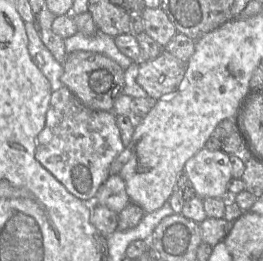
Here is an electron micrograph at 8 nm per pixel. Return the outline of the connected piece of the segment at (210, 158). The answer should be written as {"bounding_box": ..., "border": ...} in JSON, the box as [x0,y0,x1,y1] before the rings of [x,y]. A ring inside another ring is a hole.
{"bounding_box":[184,148,233,198],"border":[[[202,148],[186,161],[184,171],[197,196],[228,198],[228,184],[233,176],[229,155],[223,150]]]}

